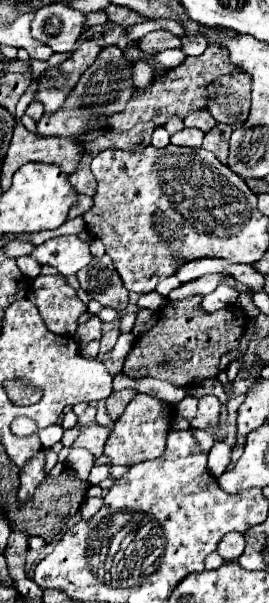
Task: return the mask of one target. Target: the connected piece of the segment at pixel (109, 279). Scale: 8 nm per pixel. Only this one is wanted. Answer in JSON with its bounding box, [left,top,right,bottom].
[78,256,128,310]

